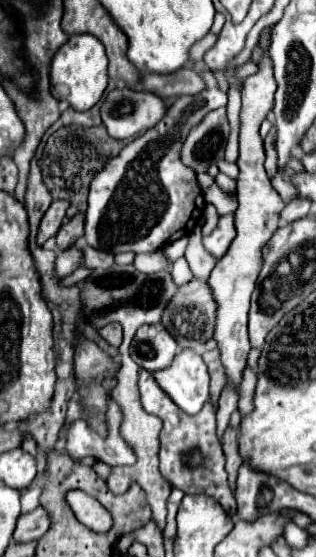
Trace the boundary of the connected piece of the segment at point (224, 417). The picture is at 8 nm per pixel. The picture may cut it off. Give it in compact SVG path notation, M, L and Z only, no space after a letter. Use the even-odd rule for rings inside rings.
M224 388L222 390L222 396L220 396L220 410L216 414L218 418L218 438L222 438L222 434L226 428L228 428L228 420L230 420L230 414L238 408L238 392L234 388Z

